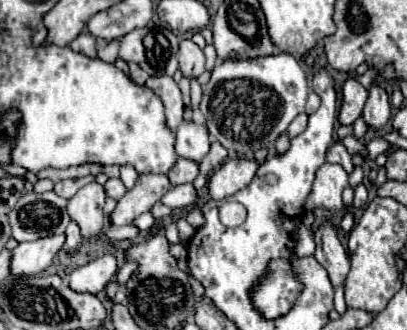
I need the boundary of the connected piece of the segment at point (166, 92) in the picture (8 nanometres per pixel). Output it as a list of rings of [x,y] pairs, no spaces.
[[[149,77],[147,87],[151,87],[165,105],[167,125],[175,129],[183,121],[183,93],[173,77]]]

